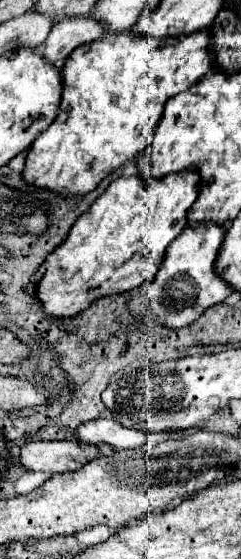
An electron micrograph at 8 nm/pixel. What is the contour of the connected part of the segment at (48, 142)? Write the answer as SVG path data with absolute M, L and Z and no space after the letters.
M131 30L107 32L105 38L89 42L89 46L79 46L65 60L61 70L63 96L59 116L29 148L23 178L63 196L91 192L107 174L137 156L153 140L167 98L187 90L213 68L213 58L209 58L209 30L197 30L197 34L185 34L181 38L153 38L147 34L133 34Z

